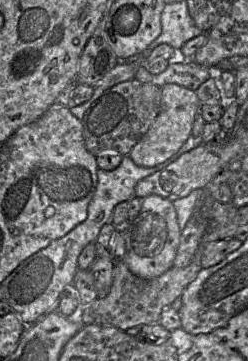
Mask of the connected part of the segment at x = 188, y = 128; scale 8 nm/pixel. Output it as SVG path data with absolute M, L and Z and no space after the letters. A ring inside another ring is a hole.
M177 84L161 88L161 111L148 132L129 153L139 167L155 167L171 158L186 142L192 132L195 116L202 104L195 91Z

